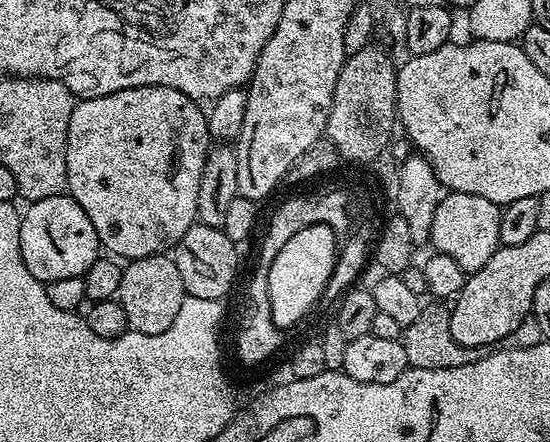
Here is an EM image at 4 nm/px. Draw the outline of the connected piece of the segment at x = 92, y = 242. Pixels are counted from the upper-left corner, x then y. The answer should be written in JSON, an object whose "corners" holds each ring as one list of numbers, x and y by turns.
{"corners":[[69,194,36,200,27,208,30,209,22,212,20,250,24,266,32,270,34,280,49,282,56,278,85,277,100,256,98,235,92,222,88,222,88,214,84,214]]}

